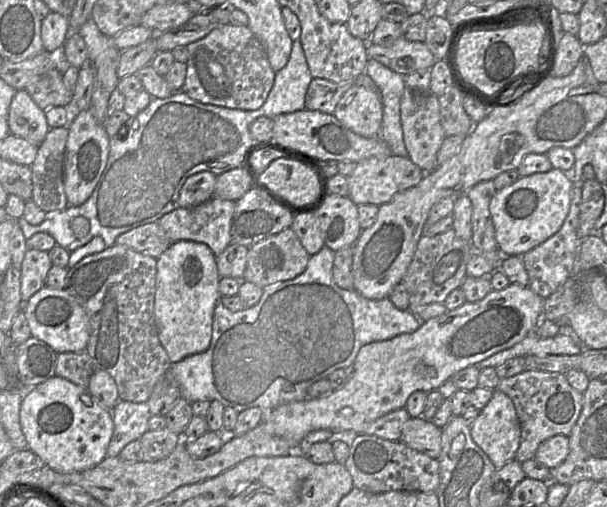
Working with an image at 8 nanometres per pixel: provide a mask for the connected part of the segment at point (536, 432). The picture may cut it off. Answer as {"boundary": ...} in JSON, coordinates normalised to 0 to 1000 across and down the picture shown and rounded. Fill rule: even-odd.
{"boundary":[[[865,730],[825,748],[819,767],[840,783],[852,813],[858,862],[848,905],[857,913],[880,905],[895,870],[914,858],[937,860],[959,811],[960,775],[947,769],[928,736]]]}

